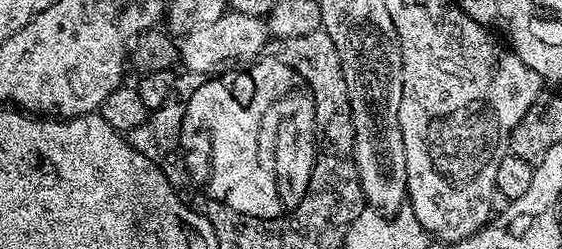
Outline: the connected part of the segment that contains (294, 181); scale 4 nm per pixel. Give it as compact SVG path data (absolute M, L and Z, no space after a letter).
M263 55L257 61L259 64L251 70L250 80L246 76L238 77L234 72L223 71L221 73L223 76L219 80L210 80L214 78L203 79L202 84L196 86L184 98L182 118L178 124L177 153L183 172L186 172L187 187L190 190L193 189L188 198L191 205L195 204L197 200L214 200L214 204L220 204L220 206L230 209L235 215L252 218L252 216L270 216L270 214L274 214L274 218L278 218L278 216L288 216L292 210L296 210L300 204L305 203L306 196L310 193L314 173L317 171L316 146L314 145L316 102L312 98L312 86L308 86L304 74L300 74L300 66L297 62L291 63L289 59L287 59L288 61L281 60L278 56L265 56Z

